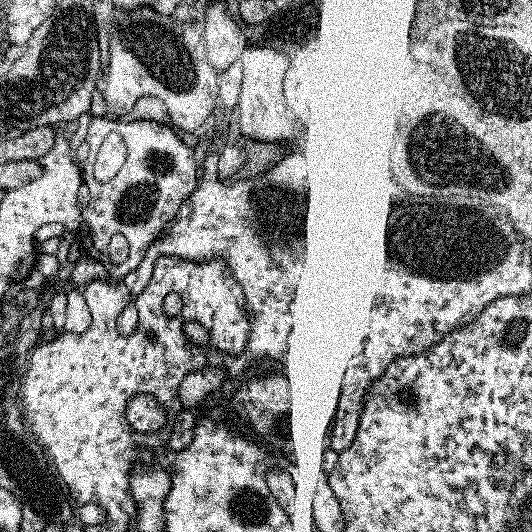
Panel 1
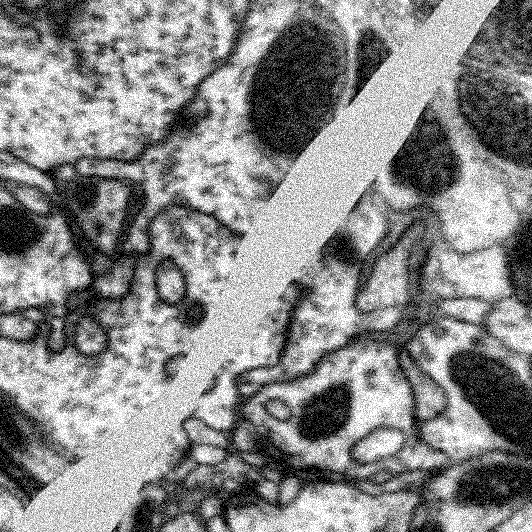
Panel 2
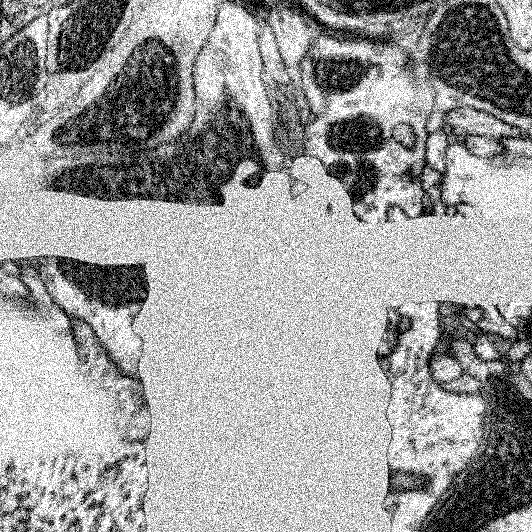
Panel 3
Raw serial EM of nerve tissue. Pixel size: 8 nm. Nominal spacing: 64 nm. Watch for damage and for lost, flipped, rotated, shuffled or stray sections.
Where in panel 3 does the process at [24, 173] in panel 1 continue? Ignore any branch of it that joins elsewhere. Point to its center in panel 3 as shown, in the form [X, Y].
[486, 147]

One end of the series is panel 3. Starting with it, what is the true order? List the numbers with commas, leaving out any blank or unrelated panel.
3, 1, 2

